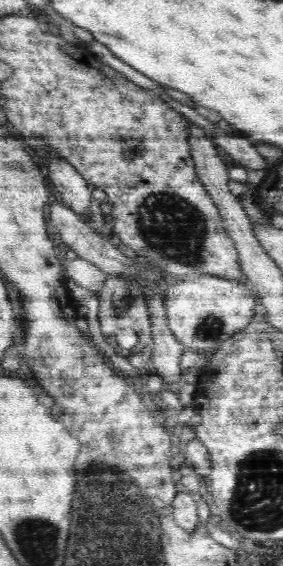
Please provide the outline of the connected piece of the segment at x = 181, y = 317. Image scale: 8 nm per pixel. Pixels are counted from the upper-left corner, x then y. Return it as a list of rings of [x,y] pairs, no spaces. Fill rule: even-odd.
[[[223,276],[201,277],[199,281],[179,280],[177,285],[169,287],[163,299],[167,303],[169,329],[187,349],[195,352],[213,351],[227,336],[249,324],[257,300],[248,285],[239,285],[239,281]]]

